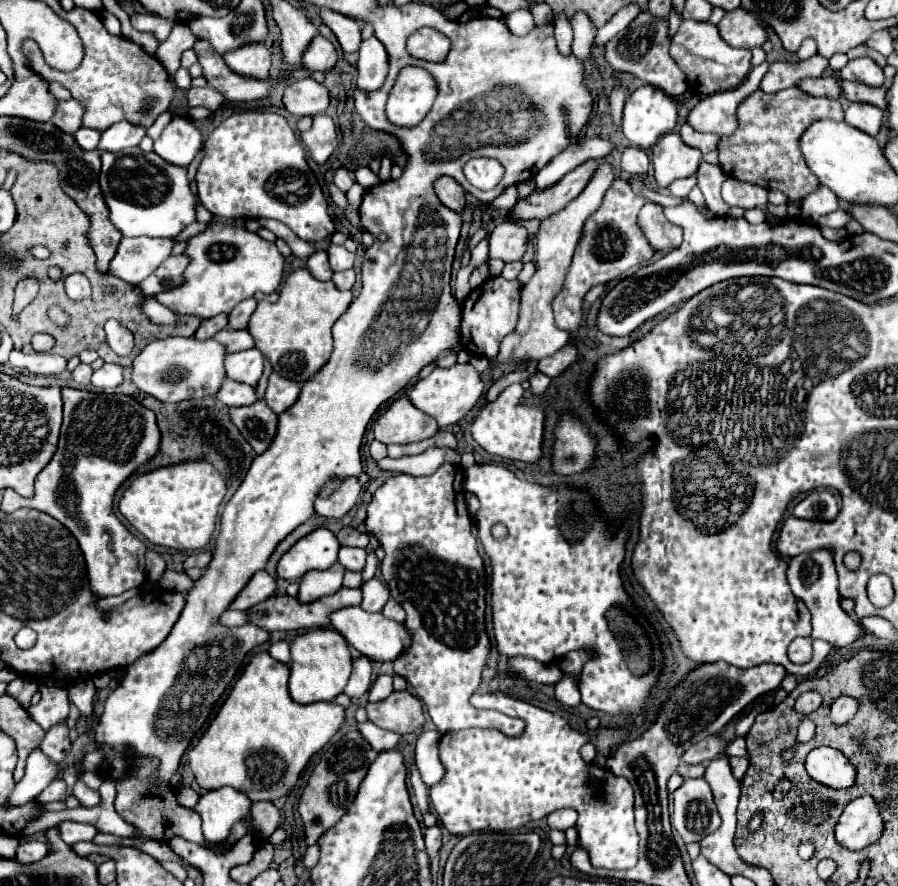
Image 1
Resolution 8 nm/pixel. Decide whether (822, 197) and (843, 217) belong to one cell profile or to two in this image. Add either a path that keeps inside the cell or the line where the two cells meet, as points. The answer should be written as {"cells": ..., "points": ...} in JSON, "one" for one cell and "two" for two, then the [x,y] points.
{"cells":"two","points":[[818,225],[818,221],[823,216],[826,216],[827,214],[830,214],[831,212],[838,210],[841,206]]}

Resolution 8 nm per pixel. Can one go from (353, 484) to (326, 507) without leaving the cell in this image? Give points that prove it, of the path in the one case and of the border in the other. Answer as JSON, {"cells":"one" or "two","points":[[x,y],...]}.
{"cells":"one","points":[[345,504]]}

